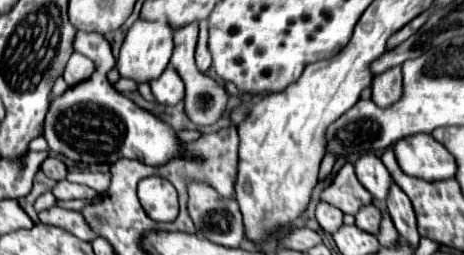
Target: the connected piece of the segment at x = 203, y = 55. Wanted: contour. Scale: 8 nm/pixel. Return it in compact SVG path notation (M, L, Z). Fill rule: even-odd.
M199 32L199 42L197 42L197 52L195 52L195 62L201 72L207 72L211 66L211 54L207 50L207 32Z

